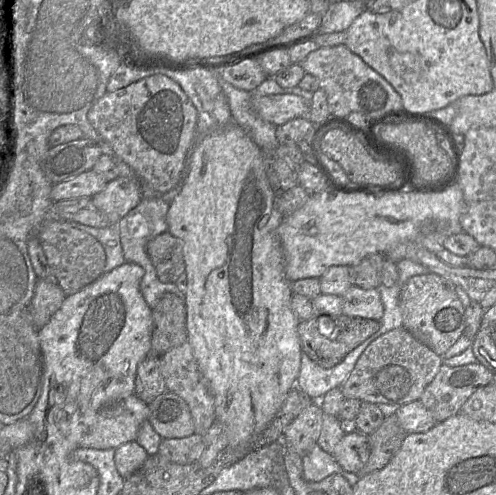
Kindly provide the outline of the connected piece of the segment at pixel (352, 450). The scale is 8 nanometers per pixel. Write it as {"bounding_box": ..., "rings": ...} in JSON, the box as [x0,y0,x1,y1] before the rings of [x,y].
{"bounding_box":[332,432,370,474],"rings":[[[358,432],[345,433],[336,445],[332,456],[347,472],[358,474],[370,455],[368,436]]]}

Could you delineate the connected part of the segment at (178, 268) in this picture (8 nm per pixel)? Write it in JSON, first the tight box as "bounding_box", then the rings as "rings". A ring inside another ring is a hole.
{"bounding_box":[146,231,185,283],"rings":[[[168,231],[149,241],[146,250],[162,283],[175,283],[185,272],[183,242]]]}

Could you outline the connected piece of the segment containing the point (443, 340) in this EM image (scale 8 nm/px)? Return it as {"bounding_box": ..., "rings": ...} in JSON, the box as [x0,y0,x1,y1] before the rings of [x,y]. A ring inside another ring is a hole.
{"bounding_box":[400,273,465,356],"rings":[[[436,273],[411,277],[402,287],[400,307],[403,315],[402,327],[440,356],[454,345],[464,332],[465,307],[455,291],[455,285]]]}

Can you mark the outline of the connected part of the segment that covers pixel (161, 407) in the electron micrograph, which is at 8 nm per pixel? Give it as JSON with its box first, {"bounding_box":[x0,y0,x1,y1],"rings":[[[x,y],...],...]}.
{"bounding_box":[148,390,196,439],"rings":[[[167,390],[148,407],[149,421],[162,439],[184,438],[196,433],[190,409],[177,394]]]}

